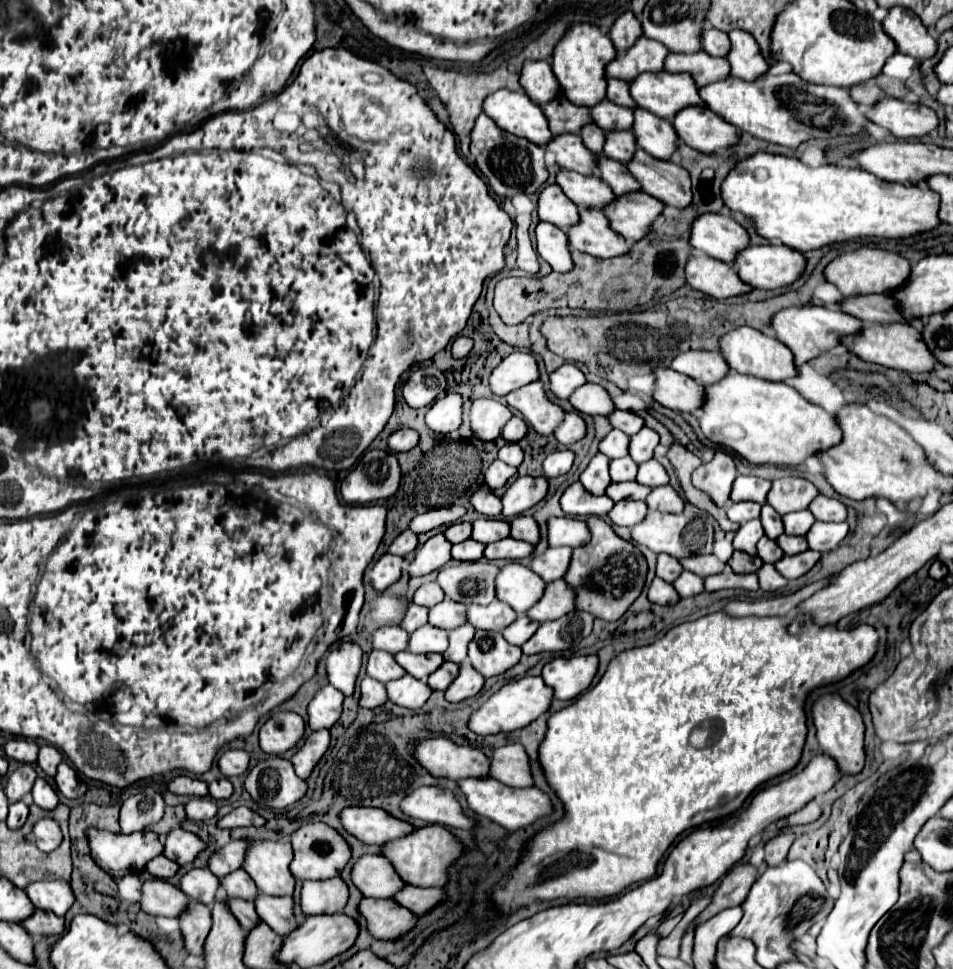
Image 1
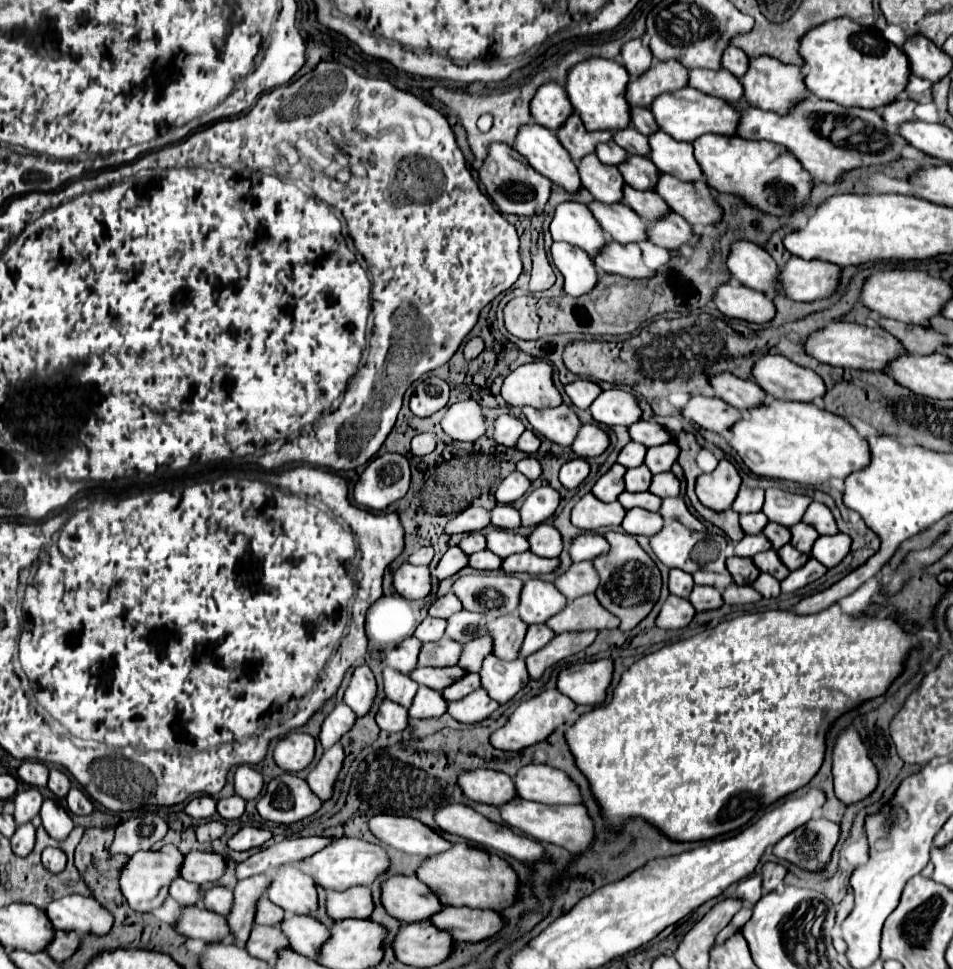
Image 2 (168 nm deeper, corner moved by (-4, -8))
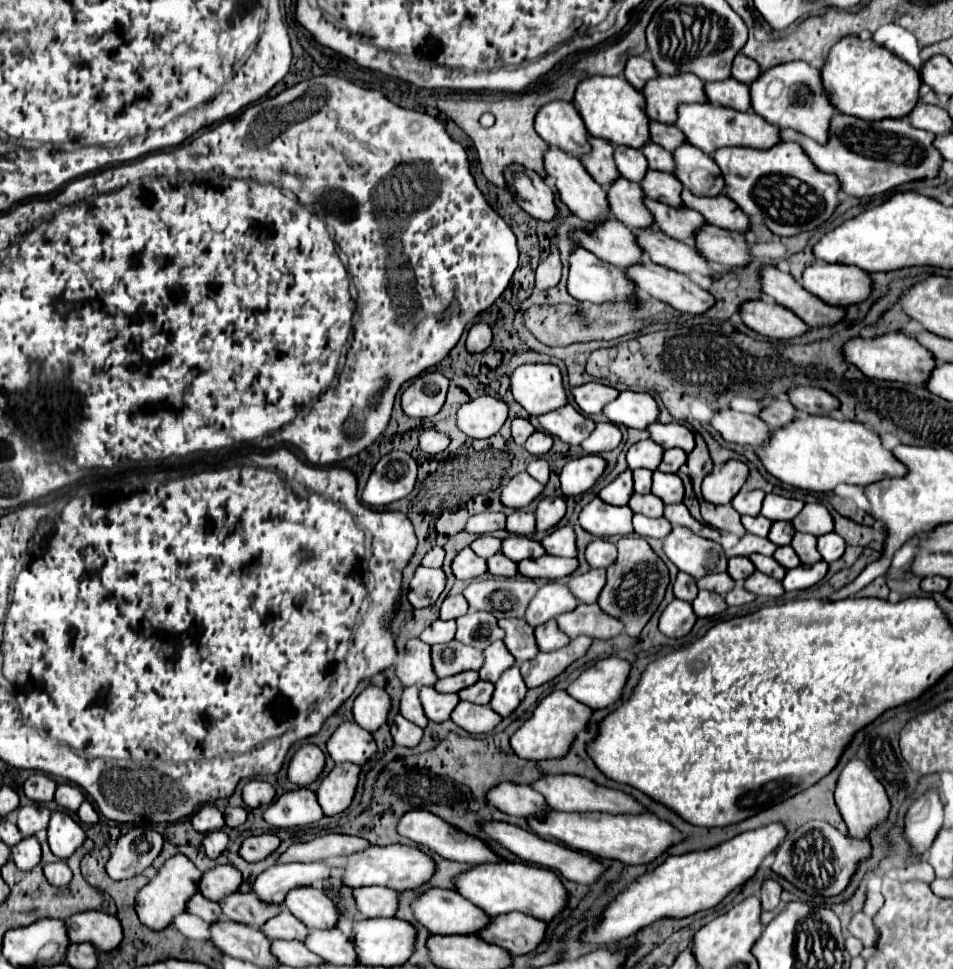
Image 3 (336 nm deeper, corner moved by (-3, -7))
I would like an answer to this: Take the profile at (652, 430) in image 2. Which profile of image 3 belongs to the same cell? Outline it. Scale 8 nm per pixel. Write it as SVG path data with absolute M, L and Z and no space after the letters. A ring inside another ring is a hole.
M653 423L653 425L649 425L649 433L651 433L651 439L655 443L659 443L663 449L679 447L685 453L691 453L695 447L695 437L693 437L691 429L687 429L681 423L669 423L669 425Z

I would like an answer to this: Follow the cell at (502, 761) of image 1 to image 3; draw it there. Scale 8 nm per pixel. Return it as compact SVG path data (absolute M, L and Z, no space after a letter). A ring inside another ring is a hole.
M547 775L539 781L533 783L533 789L537 789L539 793L543 793L543 797L547 799L547 803L555 809L555 811L601 811L601 813L647 813L647 809L631 795L619 791L619 789L611 789L611 787L603 787L597 785L585 777L579 775Z

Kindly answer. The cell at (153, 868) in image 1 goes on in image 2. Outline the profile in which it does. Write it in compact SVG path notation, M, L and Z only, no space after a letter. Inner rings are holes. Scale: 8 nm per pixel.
M176 878L170 884L168 892L180 906L190 906L190 904L196 904L200 900L200 886L186 882L184 878Z

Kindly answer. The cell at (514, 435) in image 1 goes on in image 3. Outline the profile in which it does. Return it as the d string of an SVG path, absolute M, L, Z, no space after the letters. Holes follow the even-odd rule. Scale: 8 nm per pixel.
M535 431L535 433L527 439L525 449L527 449L531 455L541 457L541 455L545 455L545 453L551 449L551 445L553 445L553 437L551 437L551 435L547 435L547 433L543 433L543 431Z

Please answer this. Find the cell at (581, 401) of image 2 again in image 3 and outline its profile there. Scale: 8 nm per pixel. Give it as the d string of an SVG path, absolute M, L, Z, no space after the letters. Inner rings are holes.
M585 383L581 387L573 387L573 397L577 401L577 405L587 413L601 413L601 409L613 401L617 397L617 389L609 387L609 385L601 385L601 383Z

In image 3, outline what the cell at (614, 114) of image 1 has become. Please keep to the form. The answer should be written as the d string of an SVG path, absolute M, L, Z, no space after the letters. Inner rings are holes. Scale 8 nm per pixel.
M647 143L643 147L643 155L647 157L649 161L649 167L655 169L655 171L665 171L665 173L673 173L673 155L669 151L665 151L661 145L655 145L655 143Z

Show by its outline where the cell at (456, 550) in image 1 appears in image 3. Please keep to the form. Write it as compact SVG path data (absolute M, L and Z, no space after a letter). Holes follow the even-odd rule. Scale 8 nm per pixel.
M501 553L489 557L487 565L489 565L489 573L493 573L493 575L501 575L501 577L515 577L517 575L517 563L513 563L511 559L507 559Z

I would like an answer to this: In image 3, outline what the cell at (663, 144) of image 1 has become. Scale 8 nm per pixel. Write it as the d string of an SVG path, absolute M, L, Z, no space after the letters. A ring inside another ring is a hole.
M681 145L673 151L677 169L675 177L695 195L703 197L717 197L725 193L725 183L721 177L719 165L693 145Z

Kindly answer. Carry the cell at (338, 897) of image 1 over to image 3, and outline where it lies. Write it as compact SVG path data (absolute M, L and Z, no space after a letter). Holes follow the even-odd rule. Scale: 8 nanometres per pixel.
M389 887L355 889L357 909L365 917L395 917L399 909L399 893Z

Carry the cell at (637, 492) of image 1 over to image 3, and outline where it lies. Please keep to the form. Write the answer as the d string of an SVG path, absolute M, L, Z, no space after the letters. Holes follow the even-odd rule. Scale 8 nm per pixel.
M647 493L647 495L633 495L631 501L629 501L629 507L635 511L635 513L641 513L645 517L661 517L663 515L663 509L665 509L665 503L659 501L657 495L653 493Z

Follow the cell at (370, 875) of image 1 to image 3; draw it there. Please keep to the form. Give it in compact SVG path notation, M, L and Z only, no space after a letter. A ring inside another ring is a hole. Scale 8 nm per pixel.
M437 887L413 901L413 913L431 933L441 935L475 935L489 917L459 893Z

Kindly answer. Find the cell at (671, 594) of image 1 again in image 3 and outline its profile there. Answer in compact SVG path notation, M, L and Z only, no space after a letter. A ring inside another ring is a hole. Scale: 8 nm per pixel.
M673 599L659 619L659 631L665 637L679 639L679 637L685 637L693 629L695 621L697 621L697 615L695 615L691 603Z

